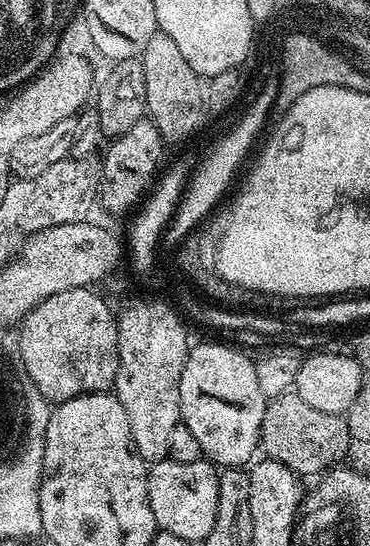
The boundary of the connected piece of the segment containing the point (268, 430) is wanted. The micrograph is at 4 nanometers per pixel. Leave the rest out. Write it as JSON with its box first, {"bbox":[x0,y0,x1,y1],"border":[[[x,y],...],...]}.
{"bbox":[259,391,353,479],"border":[[[293,391],[268,400],[265,419],[261,419],[259,444],[270,460],[289,467],[303,479],[313,476],[314,473],[326,474],[336,468],[342,462],[339,460],[353,448],[349,427],[342,415],[316,411]]]}

